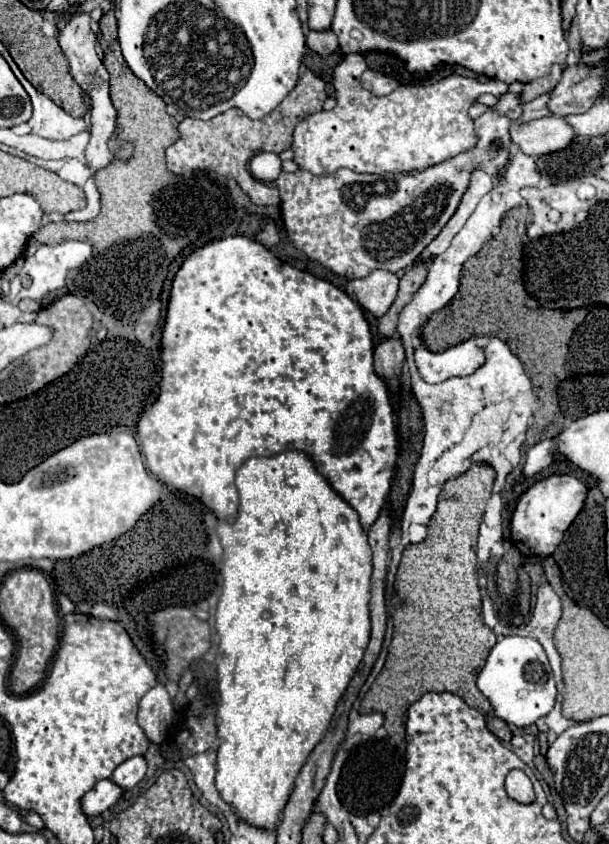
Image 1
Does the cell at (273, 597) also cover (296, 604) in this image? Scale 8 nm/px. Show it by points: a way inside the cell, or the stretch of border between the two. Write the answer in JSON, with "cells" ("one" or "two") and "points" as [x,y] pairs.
{"cells":"one","points":[[285,596],[292,601]]}

